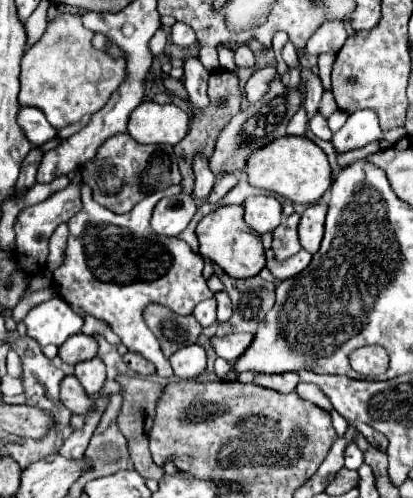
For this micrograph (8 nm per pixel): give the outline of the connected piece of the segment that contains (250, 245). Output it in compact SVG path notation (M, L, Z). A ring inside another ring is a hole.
M225 205L205 215L197 225L197 239L199 253L205 259L217 263L231 277L245 279L251 275L259 275L259 271L265 267L265 249L261 245L261 237L245 225L241 205Z

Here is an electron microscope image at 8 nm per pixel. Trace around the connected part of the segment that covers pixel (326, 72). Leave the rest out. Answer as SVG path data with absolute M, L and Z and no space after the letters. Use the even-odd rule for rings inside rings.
M326 53L318 57L319 78L324 90L331 90L331 71L336 54Z

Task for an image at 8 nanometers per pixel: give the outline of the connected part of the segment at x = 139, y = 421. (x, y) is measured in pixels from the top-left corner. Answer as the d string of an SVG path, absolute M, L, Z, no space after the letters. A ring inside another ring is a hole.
M119 375L115 379L119 385L121 385L121 397L123 397L123 405L121 405L121 411L119 411L119 417L117 417L117 423L119 423L119 429L121 433L127 437L129 441L129 455L131 455L131 461L133 461L133 467L139 471L141 477L145 479L163 479L165 471L163 468L155 465L153 457L151 457L151 451L149 451L149 433L153 429L153 419L155 419L155 407L159 403L159 399L163 397L163 391L165 387L157 381L149 381L145 377L129 377L129 375Z

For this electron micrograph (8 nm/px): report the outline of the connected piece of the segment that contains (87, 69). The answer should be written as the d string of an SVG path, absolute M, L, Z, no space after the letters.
M61 15L53 21L49 21L43 37L23 55L21 59L21 91L19 91L19 103L21 105L29 105L29 107L39 107L47 121L61 131L63 127L77 123L83 115L93 115L97 113L107 101L109 97L119 89L119 85L125 81L127 77L127 69L125 69L125 59L115 59L115 57L107 57L107 53L97 51L91 45L91 37L93 31L85 29L79 21L79 15Z

